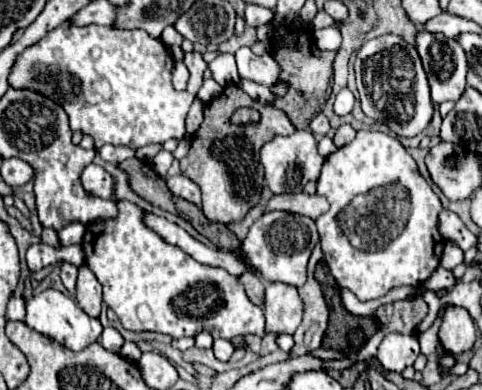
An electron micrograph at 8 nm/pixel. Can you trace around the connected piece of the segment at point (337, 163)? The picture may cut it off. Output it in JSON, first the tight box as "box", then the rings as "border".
{"box":[317,130,445,302],"border":[[[359,130],[351,144],[325,160],[317,191],[327,200],[331,198],[331,208],[317,218],[325,262],[337,284],[351,290],[361,302],[381,298],[397,286],[417,288],[439,266],[445,244],[437,230],[441,200],[423,180],[417,162],[397,138],[375,130]]]}

